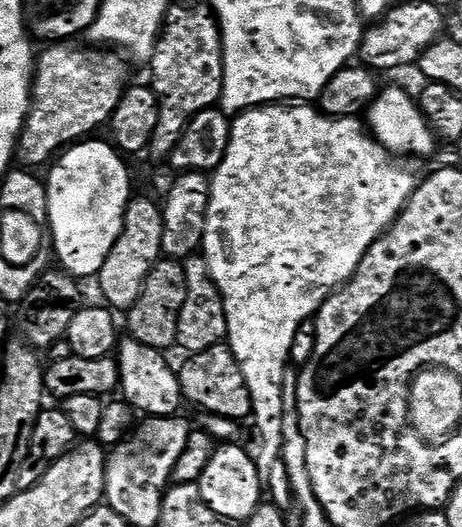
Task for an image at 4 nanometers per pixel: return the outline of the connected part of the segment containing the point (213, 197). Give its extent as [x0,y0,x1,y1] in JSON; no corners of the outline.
[202,102,418,482]

